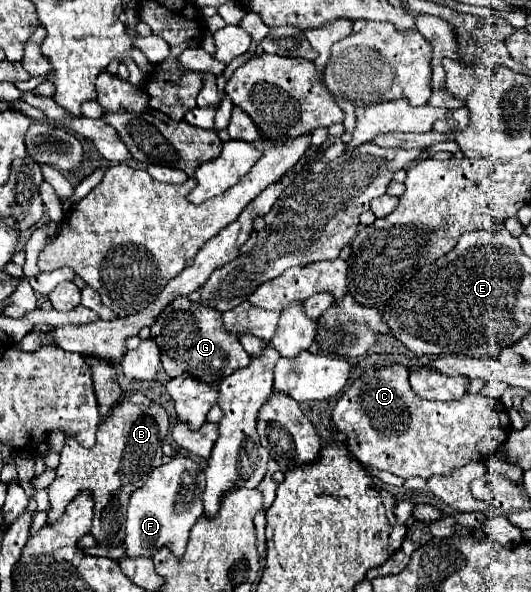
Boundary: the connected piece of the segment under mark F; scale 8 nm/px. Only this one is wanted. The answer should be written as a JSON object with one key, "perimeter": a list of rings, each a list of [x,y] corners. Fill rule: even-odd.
{"perimeter":[[[173,457],[169,463],[161,465],[147,483],[133,493],[127,507],[127,537],[125,555],[131,559],[147,557],[151,559],[159,549],[167,547],[175,559],[181,559],[187,547],[189,531],[203,515],[203,491],[205,473],[199,463],[191,457]]]}

